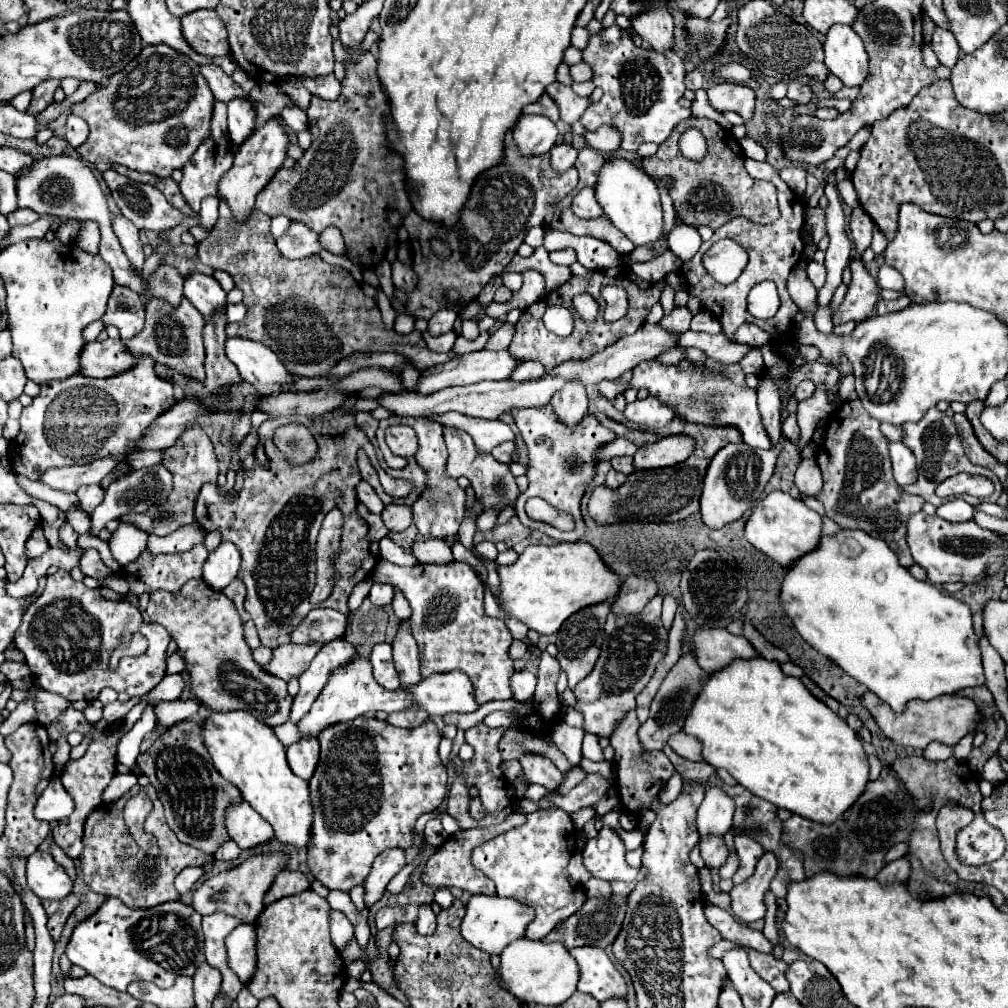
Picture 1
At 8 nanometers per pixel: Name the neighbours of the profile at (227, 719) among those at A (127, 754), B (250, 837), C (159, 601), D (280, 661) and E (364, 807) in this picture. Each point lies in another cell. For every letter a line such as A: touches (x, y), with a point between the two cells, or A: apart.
A: apart
B: touches (260, 814)
C: touches (248, 712)
D: apart
E: touches (312, 812)

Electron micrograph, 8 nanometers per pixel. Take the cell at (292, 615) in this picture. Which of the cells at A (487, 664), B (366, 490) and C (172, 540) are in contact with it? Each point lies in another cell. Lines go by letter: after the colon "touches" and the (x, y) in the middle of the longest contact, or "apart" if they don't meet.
A: touches (375, 567)
B: touches (356, 492)
C: touches (202, 525)

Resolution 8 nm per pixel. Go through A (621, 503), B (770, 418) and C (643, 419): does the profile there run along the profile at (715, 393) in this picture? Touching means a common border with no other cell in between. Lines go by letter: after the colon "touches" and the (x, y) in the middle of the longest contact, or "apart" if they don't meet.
A: touches (719, 425)
B: touches (762, 419)
C: touches (665, 403)

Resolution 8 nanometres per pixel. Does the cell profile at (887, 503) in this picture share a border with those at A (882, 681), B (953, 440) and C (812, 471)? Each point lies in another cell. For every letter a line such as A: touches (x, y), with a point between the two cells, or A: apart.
A: touches (881, 539)
B: touches (914, 493)
C: touches (821, 475)

